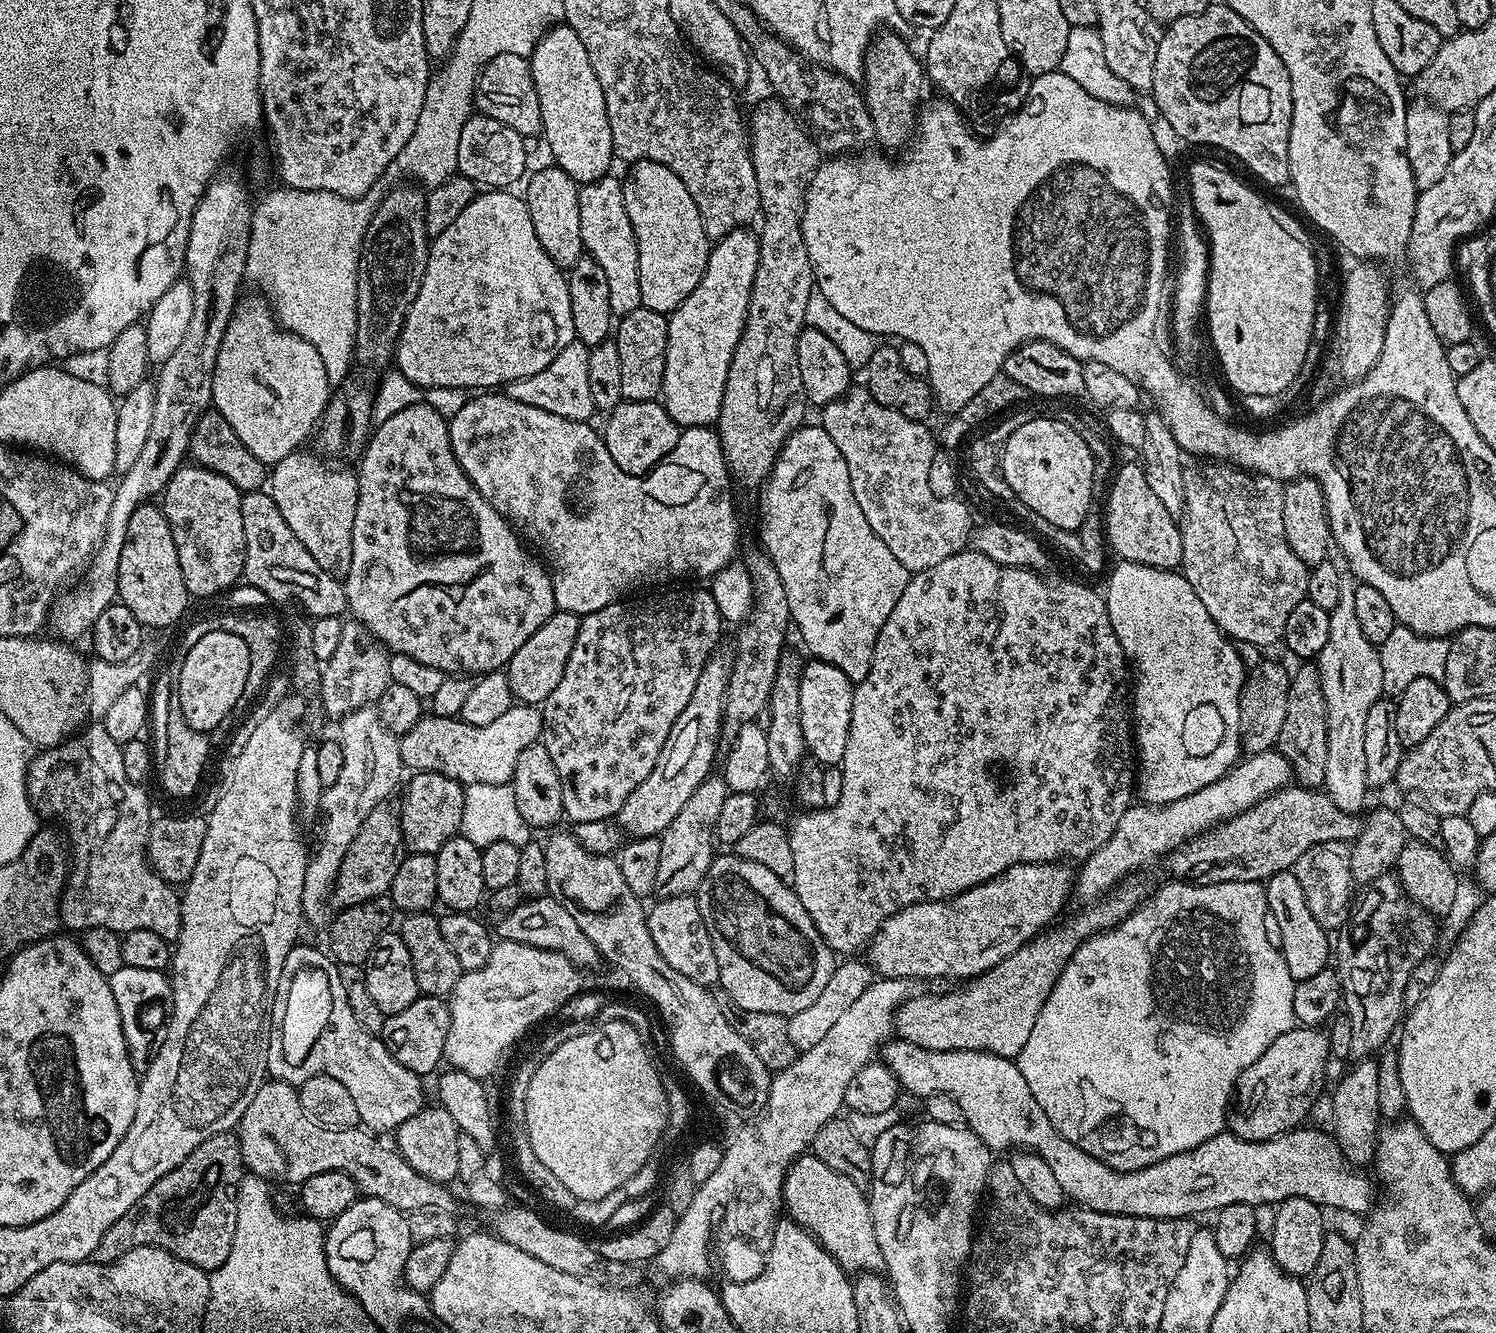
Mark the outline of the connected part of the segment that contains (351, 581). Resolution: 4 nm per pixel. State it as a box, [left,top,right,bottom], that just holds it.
[343,402,557,674]

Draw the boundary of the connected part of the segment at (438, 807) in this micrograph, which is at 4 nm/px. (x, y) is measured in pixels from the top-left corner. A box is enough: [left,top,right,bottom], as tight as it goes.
[398,772,464,854]

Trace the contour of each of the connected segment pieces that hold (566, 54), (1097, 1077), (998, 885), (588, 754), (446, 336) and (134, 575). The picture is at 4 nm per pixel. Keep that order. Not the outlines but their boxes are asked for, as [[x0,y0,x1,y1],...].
[[530,26,614,186],[1018,880,1297,1172],[867,863,1074,978],[542,588,722,822],[394,190,576,390],[115,502,190,629]]

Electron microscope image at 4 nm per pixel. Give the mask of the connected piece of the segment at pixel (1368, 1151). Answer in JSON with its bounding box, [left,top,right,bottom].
[1332,1058,1382,1166]

